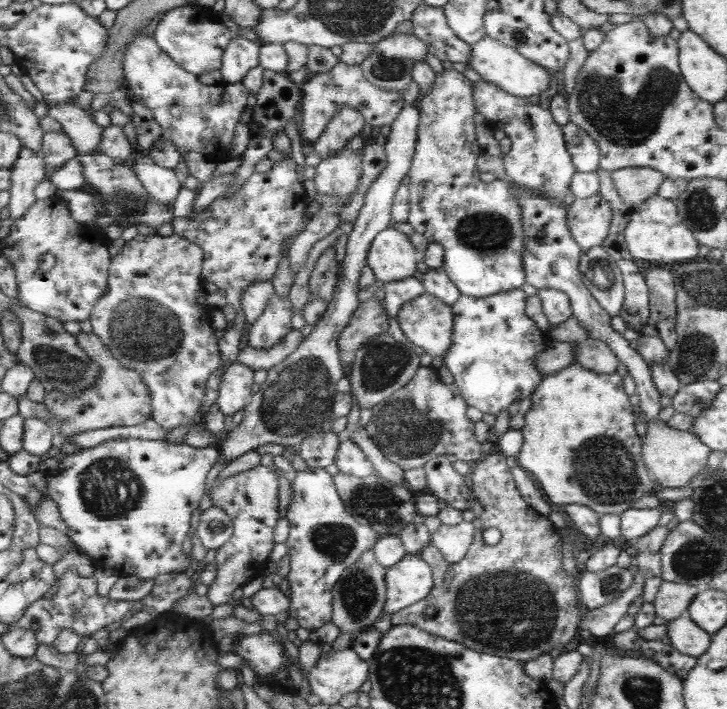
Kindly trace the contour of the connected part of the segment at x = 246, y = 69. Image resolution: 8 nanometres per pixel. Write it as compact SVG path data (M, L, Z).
M236 36L225 54L224 66L221 70L224 75L223 83L244 82L248 73L261 65L262 48L260 43Z

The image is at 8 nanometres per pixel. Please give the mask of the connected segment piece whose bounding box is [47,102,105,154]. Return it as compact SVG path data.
M47 102L49 114L62 124L63 130L73 140L80 154L94 154L101 150L105 128L94 122L92 113L74 103L54 104Z

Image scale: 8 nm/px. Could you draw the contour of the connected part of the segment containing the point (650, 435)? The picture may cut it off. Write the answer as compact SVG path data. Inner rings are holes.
M663 420L647 423L647 431L641 439L642 459L646 469L654 476L654 482L668 488L680 488L692 482L692 478L707 466L711 448L702 443L692 431L683 431L668 426Z

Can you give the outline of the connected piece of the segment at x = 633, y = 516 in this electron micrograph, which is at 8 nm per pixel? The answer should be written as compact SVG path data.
M632 507L619 515L621 535L628 541L636 540L665 521L660 510L655 507Z

